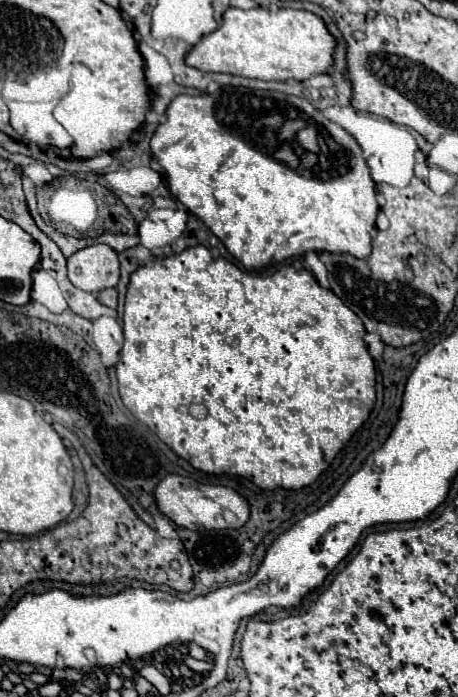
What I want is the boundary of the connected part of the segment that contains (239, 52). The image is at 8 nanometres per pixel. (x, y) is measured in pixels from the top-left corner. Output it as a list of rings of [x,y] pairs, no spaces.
[[[230,7],[218,31],[204,35],[188,53],[186,63],[202,71],[262,81],[304,81],[312,75],[326,73],[334,65],[334,49],[336,37],[328,31],[324,19],[310,11],[280,9],[272,13],[270,9],[242,11]]]

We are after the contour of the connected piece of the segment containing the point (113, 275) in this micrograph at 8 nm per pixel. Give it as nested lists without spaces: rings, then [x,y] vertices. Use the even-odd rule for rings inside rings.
[[[90,245],[68,257],[70,281],[90,293],[116,287],[120,281],[118,253],[108,245]]]

